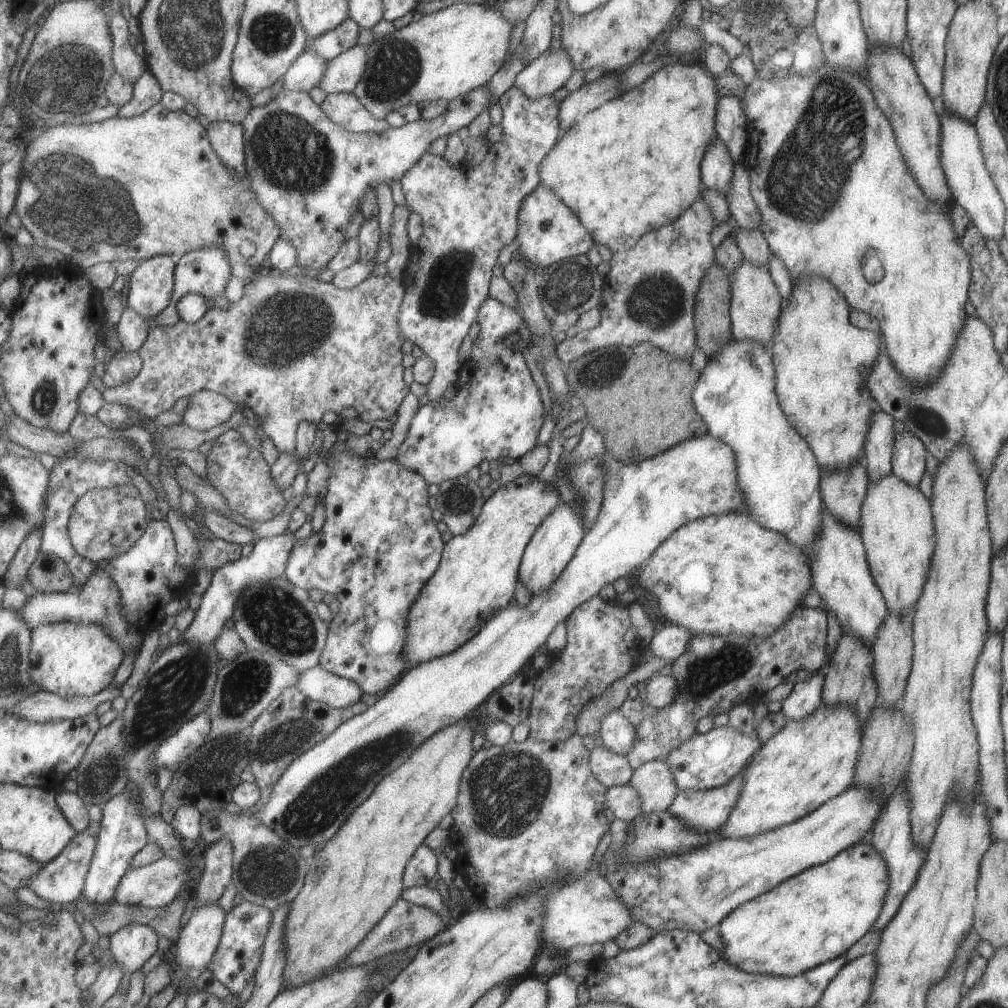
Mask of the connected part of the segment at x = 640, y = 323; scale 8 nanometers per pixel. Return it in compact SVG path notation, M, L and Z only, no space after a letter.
M699 192L699 197L693 199L673 222L645 233L631 248L612 253L597 306L599 324L565 337L555 346L561 364L567 366L593 349L613 345L632 347L643 341L670 355L689 359L696 347L694 296L701 275L715 261L714 246L710 241L710 232L715 225L709 206Z

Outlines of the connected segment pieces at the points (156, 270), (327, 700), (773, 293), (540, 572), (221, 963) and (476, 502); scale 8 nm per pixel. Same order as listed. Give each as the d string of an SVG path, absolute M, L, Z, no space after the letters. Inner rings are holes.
M159 255L140 261L129 277L128 304L146 319L158 317L173 300L178 257Z
M318 664L300 672L295 686L311 700L342 709L356 703L362 690L352 680L323 670Z
M741 259L729 274L730 303L729 318L733 339L751 339L768 347L776 331L777 319L781 308L781 296L765 265L756 265L750 260Z
M560 502L557 508L554 508L554 511L550 512L535 529L529 542L525 545L520 566L517 569L518 581L525 586L530 598L547 591L550 584L565 568L567 561L571 560L585 532L580 524L581 517Z
M238 899L226 916L224 933L208 969L233 995L239 995L256 978L263 941L271 924L272 912L261 905Z
M464 475L438 484L436 509L452 536L465 534L475 522L483 504L481 489L480 482L471 481Z

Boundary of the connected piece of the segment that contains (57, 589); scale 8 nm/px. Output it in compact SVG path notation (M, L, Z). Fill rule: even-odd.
M42 550L29 568L28 578L42 593L67 593L76 584L69 563Z

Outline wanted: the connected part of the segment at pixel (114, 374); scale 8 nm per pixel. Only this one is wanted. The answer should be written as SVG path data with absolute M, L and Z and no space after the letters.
M121 348L120 351L111 353L102 378L105 387L118 387L131 382L139 376L143 365L139 351Z

